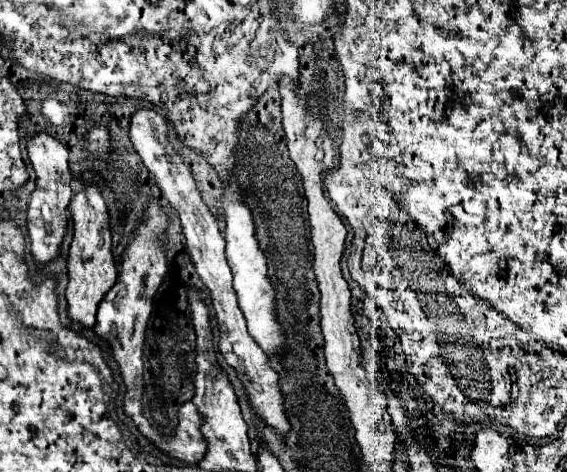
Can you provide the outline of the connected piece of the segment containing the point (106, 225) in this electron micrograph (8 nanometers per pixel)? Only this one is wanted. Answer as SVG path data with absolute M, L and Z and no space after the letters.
M90 184L84 188L84 192L78 192L70 204L68 210L74 220L74 240L68 250L68 288L66 288L66 300L68 300L68 316L82 326L92 328L96 322L96 306L100 298L112 288L116 282L116 264L112 258L112 242L110 242L110 220L108 220L108 208L104 204L102 192L96 184Z

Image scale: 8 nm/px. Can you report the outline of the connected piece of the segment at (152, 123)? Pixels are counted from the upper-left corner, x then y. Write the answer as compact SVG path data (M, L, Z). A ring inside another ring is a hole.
M140 108L130 116L130 140L136 148L136 152L140 154L144 166L148 168L148 172L156 178L158 188L162 190L162 194L168 198L168 202L178 210L180 222L182 222L182 230L186 236L186 244L188 244L188 252L192 256L194 268L198 272L198 276L202 278L202 282L206 284L206 288L210 290L212 296L212 306L216 310L216 320L218 320L218 328L220 328L220 352L226 358L226 362L230 366L234 366L238 370L240 380L244 382L248 396L250 396L250 406L254 408L254 412L258 416L262 416L270 426L274 426L278 430L278 434L286 434L290 430L290 424L284 416L284 406L282 406L282 394L280 388L276 384L278 376L276 372L268 366L268 356L264 354L264 350L258 346L258 342L254 342L254 338L248 334L246 328L246 318L238 306L238 298L236 298L236 290L232 288L232 270L230 264L226 260L226 240L218 228L218 220L216 216L208 210L208 206L204 204L196 182L192 178L192 172L188 168L188 164L184 162L184 158L174 150L174 146L168 140L168 122L162 114L150 110L150 108Z

